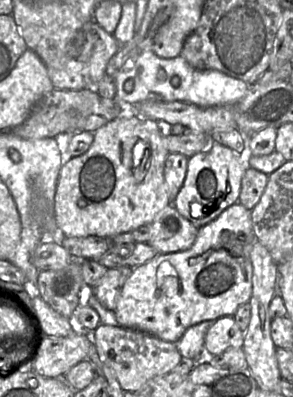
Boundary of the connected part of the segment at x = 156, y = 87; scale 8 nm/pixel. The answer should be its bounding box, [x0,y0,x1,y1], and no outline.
[111,50,249,111]

